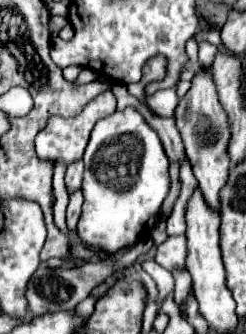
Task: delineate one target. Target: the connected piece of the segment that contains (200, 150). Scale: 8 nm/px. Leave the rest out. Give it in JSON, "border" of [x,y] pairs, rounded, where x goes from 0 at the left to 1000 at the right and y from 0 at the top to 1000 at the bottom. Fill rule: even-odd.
{"border":[[[805,201],[772,272],[748,284],[748,296],[715,320],[715,374],[748,422],[756,470],[780,488],[789,530],[805,536],[805,560],[829,578],[829,596],[854,620],[878,632],[886,620],[886,578],[911,560],[927,536],[927,500],[935,500],[935,470],[919,464],[919,440],[935,428],[935,368],[919,326],[902,320],[886,278],[878,278],[878,249],[862,237],[862,213]]]}

